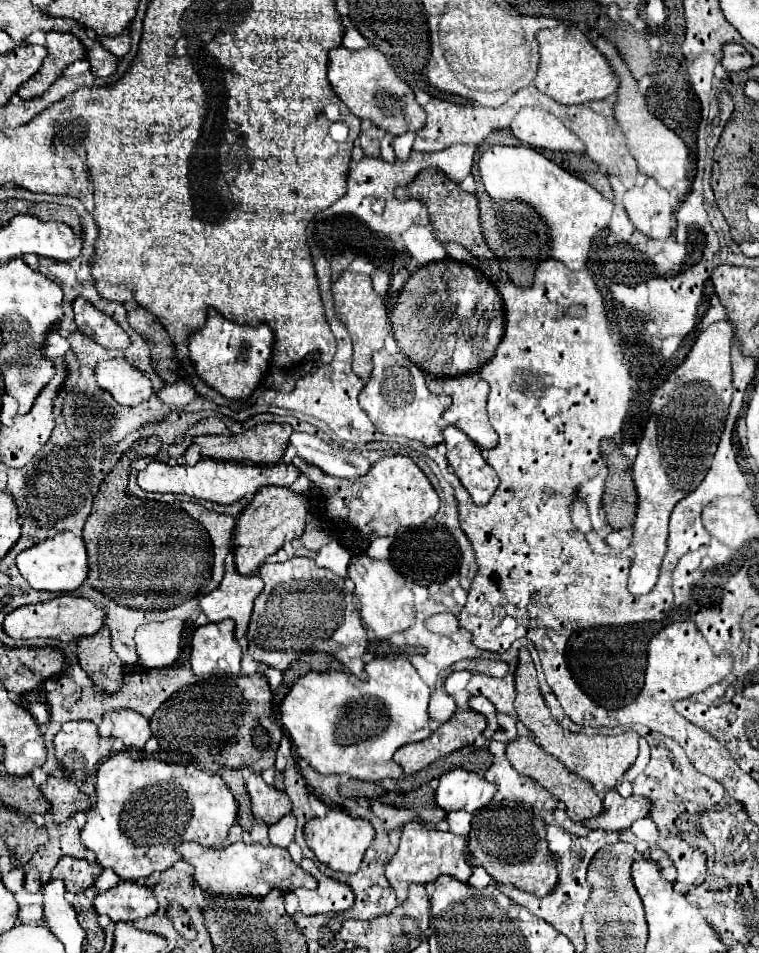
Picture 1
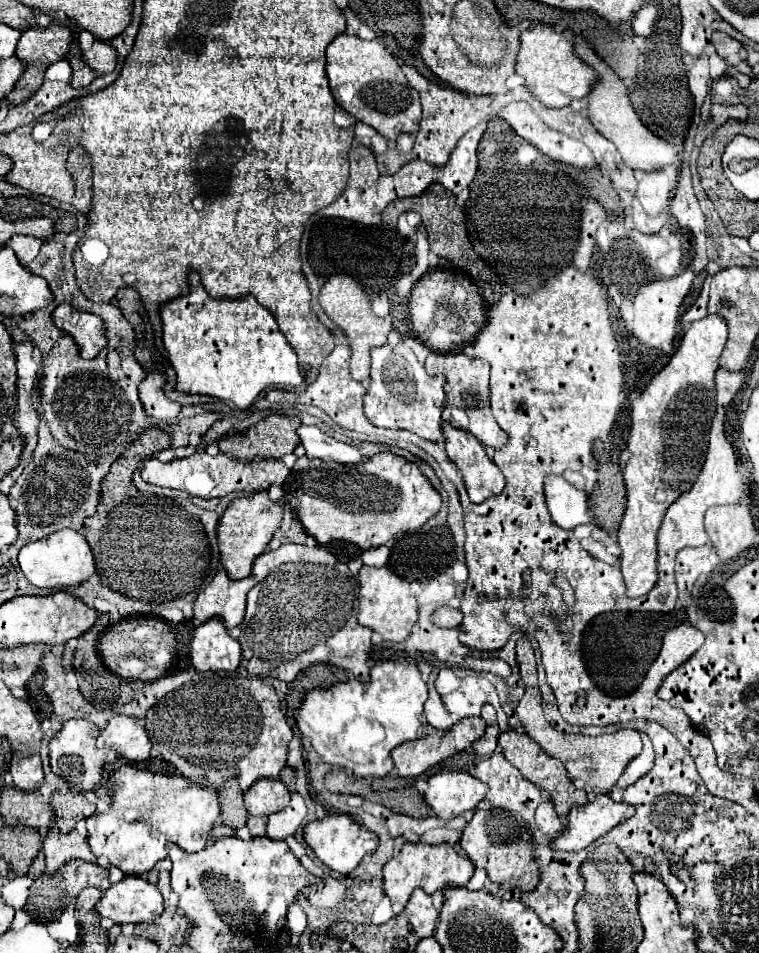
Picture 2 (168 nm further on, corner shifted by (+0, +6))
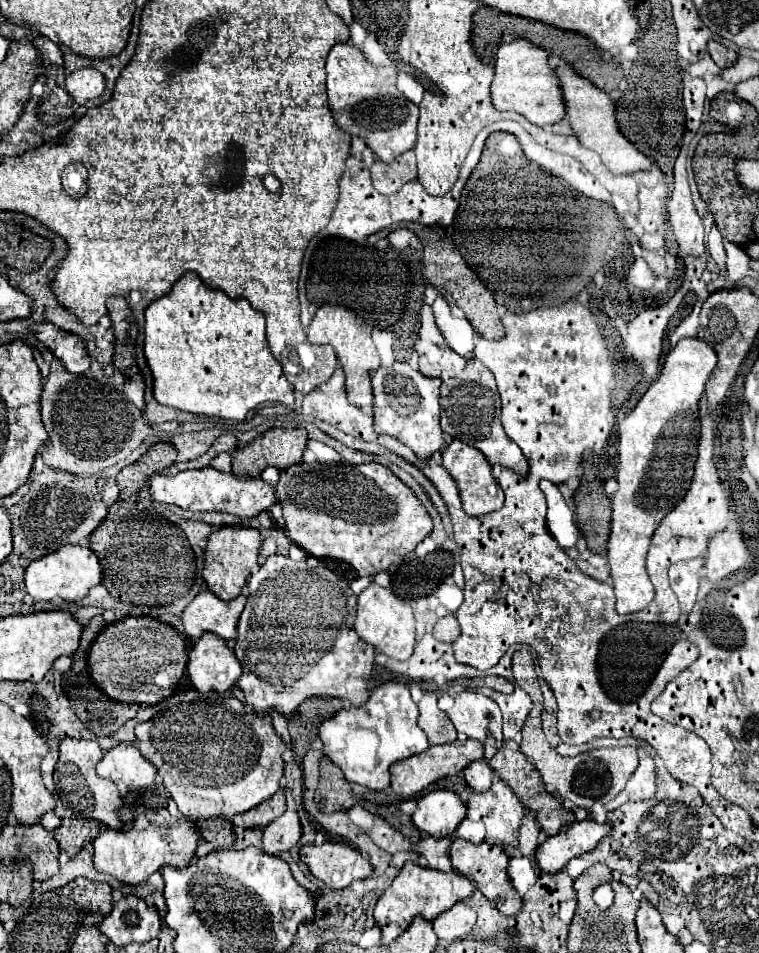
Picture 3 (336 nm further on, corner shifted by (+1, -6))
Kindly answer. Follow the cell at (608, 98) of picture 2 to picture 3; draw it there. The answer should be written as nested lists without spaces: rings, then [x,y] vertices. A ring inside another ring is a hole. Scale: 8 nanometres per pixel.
[[[562,62],[558,64],[556,68],[558,72],[558,78],[560,78],[560,86],[562,86],[562,80],[568,80],[568,86],[562,86],[562,94],[564,94],[564,102],[566,102],[566,112],[568,112],[568,118],[570,118],[570,126],[574,130],[574,134],[578,136],[578,140],[590,148],[590,150],[596,150],[602,158],[602,162],[608,166],[608,170],[612,174],[620,174],[620,176],[626,176],[626,174],[634,174],[634,172],[644,172],[644,170],[650,170],[652,166],[656,166],[656,162],[648,156],[644,156],[618,128],[618,122],[616,122],[616,106],[614,106],[614,100],[600,88],[596,88],[590,80],[582,78],[570,64]]]

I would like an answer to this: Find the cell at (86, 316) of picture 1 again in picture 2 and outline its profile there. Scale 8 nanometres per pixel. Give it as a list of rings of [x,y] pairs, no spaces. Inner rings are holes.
[[[59,304],[53,310],[51,320],[59,330],[75,340],[81,358],[95,358],[97,352],[105,348],[105,328],[101,328],[101,320],[97,320],[97,316],[77,312],[75,308],[65,308],[65,304]]]

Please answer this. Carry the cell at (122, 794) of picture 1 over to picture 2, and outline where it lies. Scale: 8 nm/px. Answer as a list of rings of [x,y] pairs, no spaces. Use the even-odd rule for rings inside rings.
[[[121,764],[117,770],[111,772],[111,790],[113,790],[113,804],[105,814],[93,814],[87,818],[89,830],[89,846],[95,856],[105,856],[113,866],[123,870],[125,874],[145,874],[149,872],[159,860],[167,856],[165,844],[173,842],[185,852],[199,852],[207,844],[207,834],[215,822],[219,822],[219,804],[215,788],[197,788],[187,778],[181,778],[179,772],[175,774],[153,774],[149,770],[139,770],[131,764]],[[115,782],[121,782],[121,788],[115,788]]]

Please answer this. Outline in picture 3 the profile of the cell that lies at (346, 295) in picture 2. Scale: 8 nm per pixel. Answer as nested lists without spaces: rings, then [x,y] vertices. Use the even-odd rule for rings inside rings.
[[[322,304],[322,306],[320,306],[320,308],[318,308],[318,312],[316,312],[316,316],[314,316],[314,318],[312,318],[312,324],[310,324],[310,326],[308,326],[308,340],[310,340],[310,342],[312,342],[312,344],[330,344],[330,346],[332,346],[332,348],[334,348],[334,352],[336,352],[336,356],[338,356],[338,362],[340,362],[340,366],[342,366],[342,370],[344,370],[344,374],[346,374],[346,394],[348,394],[348,400],[350,400],[350,402],[352,402],[352,404],[354,404],[354,406],[360,406],[360,408],[368,408],[368,406],[372,406],[372,386],[370,386],[370,376],[368,376],[368,372],[370,372],[370,370],[374,370],[374,368],[378,368],[378,366],[382,366],[382,365],[388,365],[389,367],[394,363],[394,362],[386,362],[386,364],[382,364],[382,358],[380,358],[380,354],[378,354],[378,346],[374,346],[374,342],[372,342],[372,336],[370,336],[370,332],[368,332],[368,330],[364,330],[364,328],[362,328],[362,326],[360,326],[360,324],[358,324],[358,316],[356,316],[356,314],[354,314],[354,312],[352,312],[352,310],[348,310],[348,308],[346,308],[346,306],[340,306],[340,304]]]

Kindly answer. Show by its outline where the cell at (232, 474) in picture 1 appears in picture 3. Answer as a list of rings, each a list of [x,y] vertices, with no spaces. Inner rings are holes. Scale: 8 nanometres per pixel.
[[[206,466],[202,470],[184,470],[174,476],[152,474],[148,478],[148,488],[150,488],[152,500],[156,500],[156,502],[174,504],[174,506],[180,506],[180,508],[192,510],[192,512],[212,512],[212,510],[228,512],[228,514],[236,514],[240,518],[250,518],[264,510],[270,510],[270,506],[276,502],[274,486],[266,484],[262,478],[242,480],[234,474],[218,472],[210,466]]]

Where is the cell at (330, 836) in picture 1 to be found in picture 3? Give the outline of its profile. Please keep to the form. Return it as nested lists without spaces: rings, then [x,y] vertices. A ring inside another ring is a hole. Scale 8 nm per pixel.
[[[346,842],[306,844],[300,848],[300,858],[312,876],[330,888],[346,888],[352,880],[372,874],[368,856]]]

